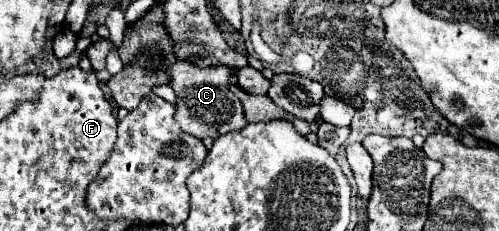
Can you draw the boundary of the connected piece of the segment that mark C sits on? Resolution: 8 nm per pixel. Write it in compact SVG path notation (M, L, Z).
M177 61L171 69L171 87L177 93L177 111L175 121L181 125L181 129L197 139L217 139L219 135L225 135L229 131L239 131L247 125L247 119L243 115L241 101L229 91L229 85L233 85L231 77L233 71L225 65L215 65L201 69L189 61Z

